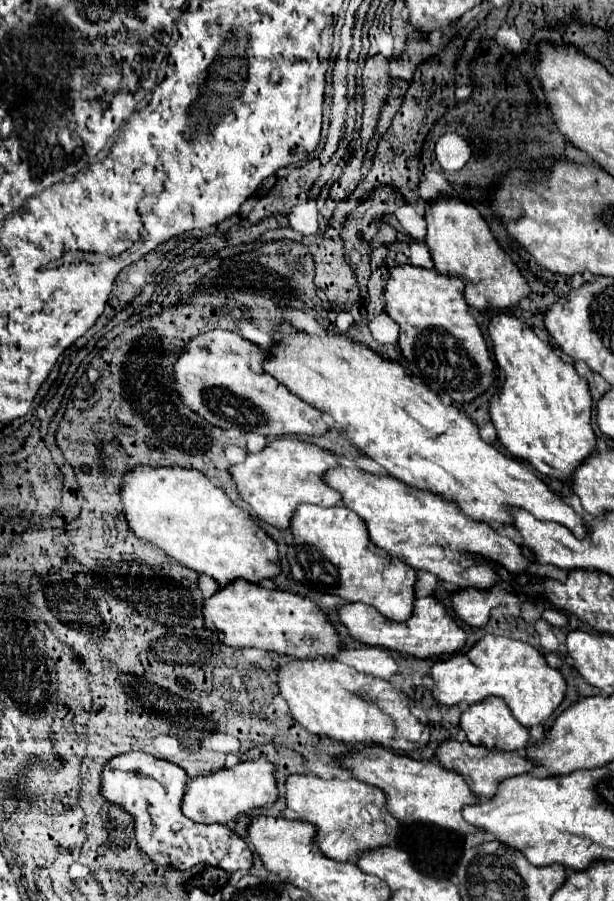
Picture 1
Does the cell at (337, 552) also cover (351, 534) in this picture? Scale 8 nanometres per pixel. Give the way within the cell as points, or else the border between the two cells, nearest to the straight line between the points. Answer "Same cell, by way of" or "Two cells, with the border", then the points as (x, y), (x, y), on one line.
Same cell, by way of (335, 552), (329, 541)

